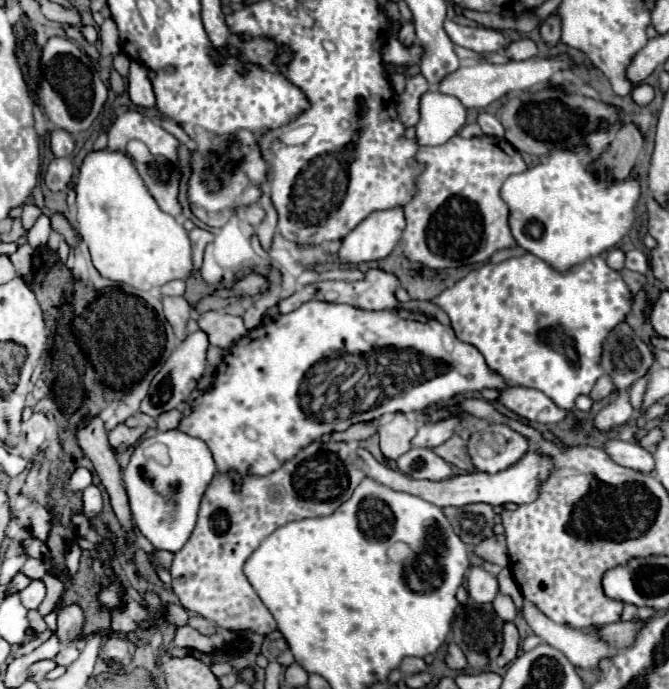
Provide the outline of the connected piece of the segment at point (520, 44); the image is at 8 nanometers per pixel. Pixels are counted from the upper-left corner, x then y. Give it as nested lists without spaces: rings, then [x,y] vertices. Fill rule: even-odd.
[[[522,39],[522,41],[514,41],[506,47],[506,57],[512,61],[526,61],[538,55],[536,43],[530,39]]]

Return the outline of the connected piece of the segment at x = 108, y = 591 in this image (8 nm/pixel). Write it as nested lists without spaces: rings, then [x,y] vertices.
[[[112,581],[106,589],[100,591],[100,595],[98,595],[100,605],[104,605],[104,607],[108,607],[108,609],[114,609],[116,605],[120,605],[120,601],[122,601],[122,593],[124,593],[124,589],[120,587],[120,583]]]

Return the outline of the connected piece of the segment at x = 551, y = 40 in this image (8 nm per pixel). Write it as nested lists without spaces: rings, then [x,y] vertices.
[[[552,13],[542,25],[540,25],[540,31],[542,31],[542,39],[548,43],[548,45],[556,45],[560,41],[560,29],[562,29],[562,19],[558,13]]]

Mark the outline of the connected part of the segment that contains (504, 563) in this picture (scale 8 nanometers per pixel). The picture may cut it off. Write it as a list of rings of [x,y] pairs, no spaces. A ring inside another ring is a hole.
[[[492,535],[488,539],[484,539],[482,543],[478,543],[474,547],[476,555],[482,557],[484,561],[496,563],[500,567],[508,567],[508,549],[506,549],[506,537],[504,535]]]

